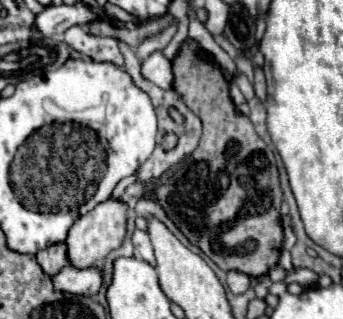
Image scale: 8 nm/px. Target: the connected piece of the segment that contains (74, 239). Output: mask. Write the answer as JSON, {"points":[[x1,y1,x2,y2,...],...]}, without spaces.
{"points":[[104,200,100,202,92,212,86,212,76,220,76,224,70,228,66,244,68,244,68,258,70,264,76,268,88,268,104,260,114,248,118,248,124,242,126,236,126,222,128,222,128,206,122,200]]}

